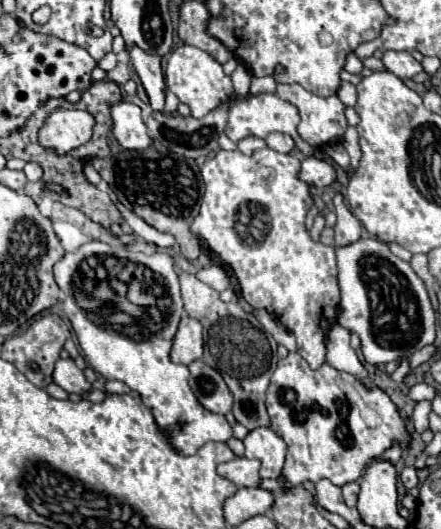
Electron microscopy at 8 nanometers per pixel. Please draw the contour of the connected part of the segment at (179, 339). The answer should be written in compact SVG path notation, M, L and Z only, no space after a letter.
M185 315L173 339L171 359L173 363L189 365L191 361L197 361L201 357L203 357L203 327L197 319Z

